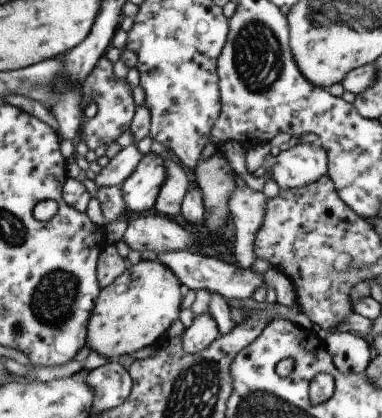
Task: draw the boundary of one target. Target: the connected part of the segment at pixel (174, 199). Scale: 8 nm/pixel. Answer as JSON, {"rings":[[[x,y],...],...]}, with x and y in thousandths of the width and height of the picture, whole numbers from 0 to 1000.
{"rings":[[[398,340],[390,356],[401,371],[427,380],[432,400],[432,431],[421,438],[398,505],[450,522],[471,512],[474,481],[490,462],[492,435],[479,400],[453,388],[435,359],[442,356],[432,347],[408,340]]]}

